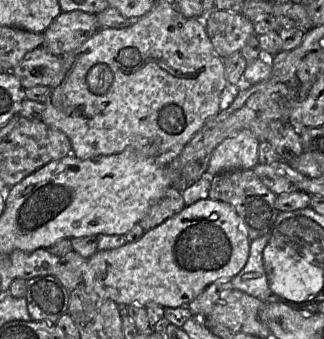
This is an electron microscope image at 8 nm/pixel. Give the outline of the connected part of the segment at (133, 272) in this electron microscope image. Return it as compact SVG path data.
M209 198L201 199L145 231L136 242L112 250L97 251L85 264L82 284L119 306L188 306L207 286L220 279L232 279L243 269L248 260L250 243L245 225L229 204Z

